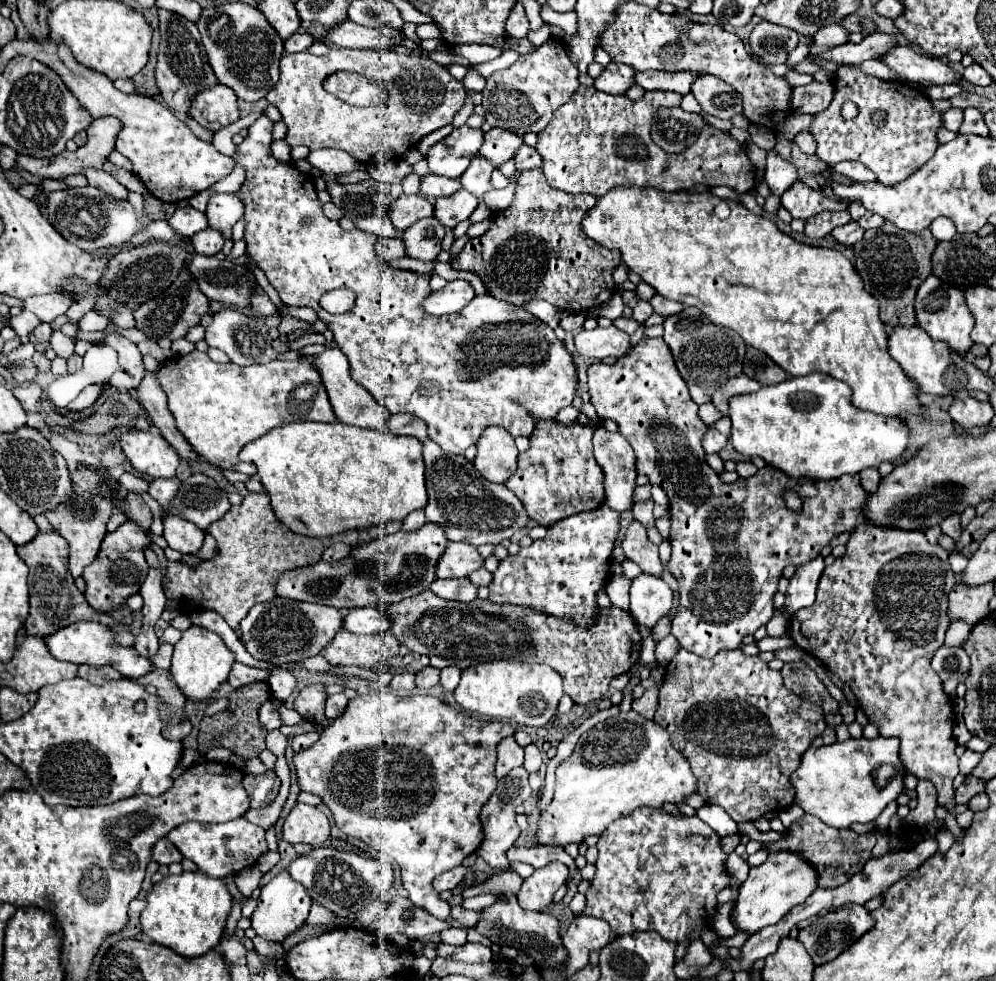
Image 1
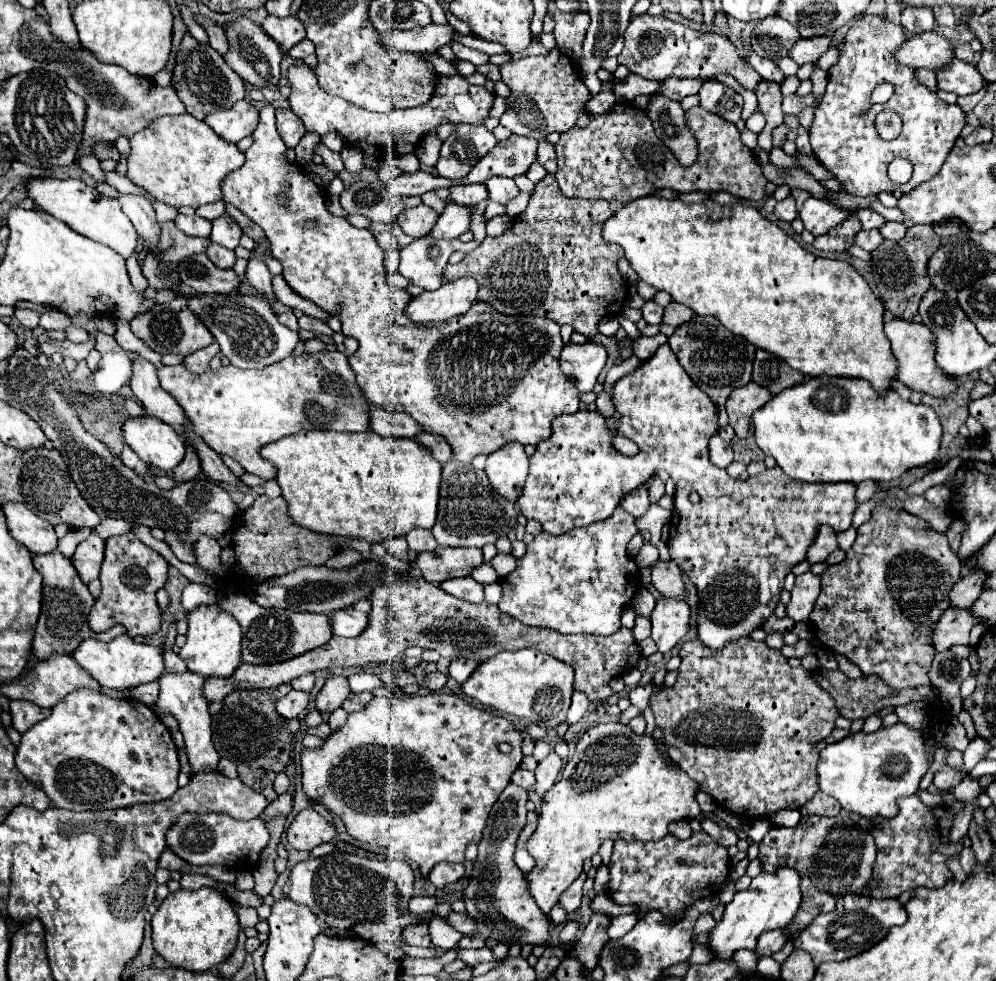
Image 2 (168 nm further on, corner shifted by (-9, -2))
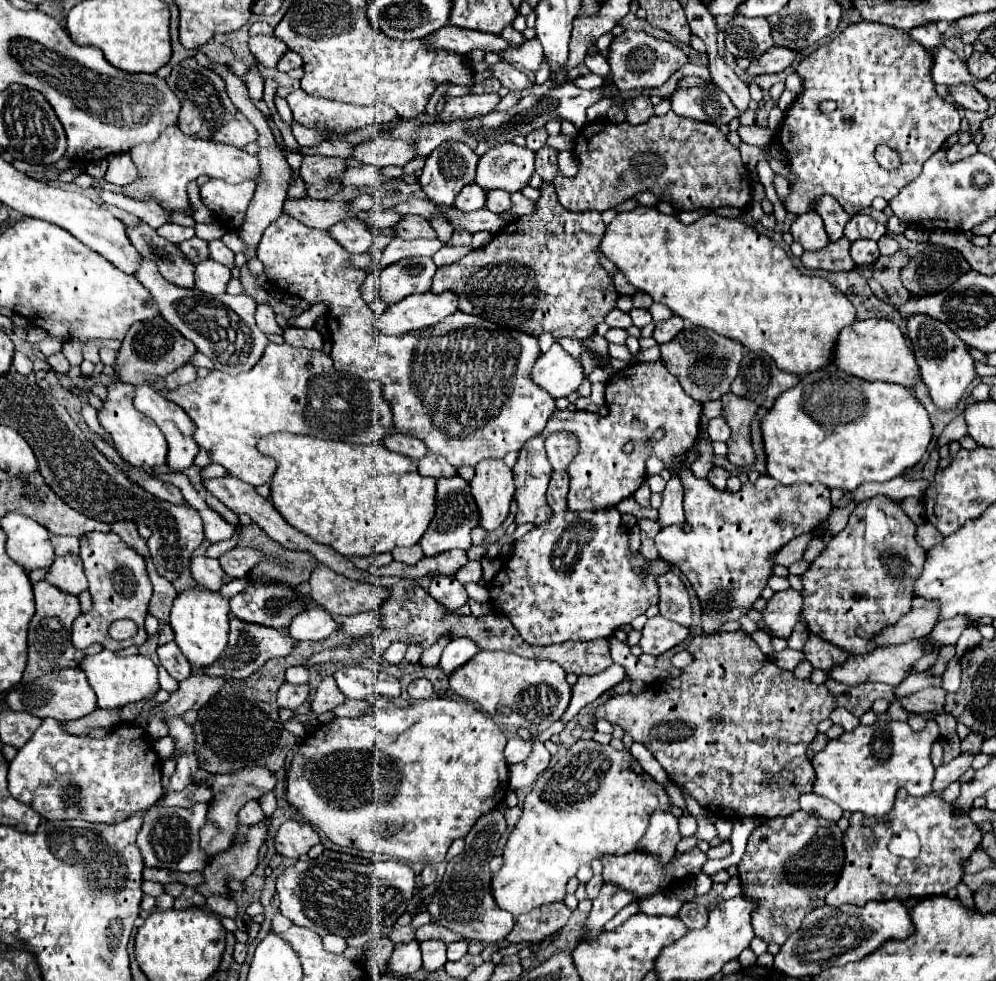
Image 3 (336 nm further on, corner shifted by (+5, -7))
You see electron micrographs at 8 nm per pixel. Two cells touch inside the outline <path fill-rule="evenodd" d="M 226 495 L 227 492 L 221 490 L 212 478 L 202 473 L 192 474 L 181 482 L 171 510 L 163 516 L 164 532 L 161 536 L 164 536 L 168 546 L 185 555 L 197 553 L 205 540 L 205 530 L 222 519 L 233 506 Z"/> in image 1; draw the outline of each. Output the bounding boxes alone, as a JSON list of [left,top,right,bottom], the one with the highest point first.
[[167,474,230,531],[163,515,205,554]]

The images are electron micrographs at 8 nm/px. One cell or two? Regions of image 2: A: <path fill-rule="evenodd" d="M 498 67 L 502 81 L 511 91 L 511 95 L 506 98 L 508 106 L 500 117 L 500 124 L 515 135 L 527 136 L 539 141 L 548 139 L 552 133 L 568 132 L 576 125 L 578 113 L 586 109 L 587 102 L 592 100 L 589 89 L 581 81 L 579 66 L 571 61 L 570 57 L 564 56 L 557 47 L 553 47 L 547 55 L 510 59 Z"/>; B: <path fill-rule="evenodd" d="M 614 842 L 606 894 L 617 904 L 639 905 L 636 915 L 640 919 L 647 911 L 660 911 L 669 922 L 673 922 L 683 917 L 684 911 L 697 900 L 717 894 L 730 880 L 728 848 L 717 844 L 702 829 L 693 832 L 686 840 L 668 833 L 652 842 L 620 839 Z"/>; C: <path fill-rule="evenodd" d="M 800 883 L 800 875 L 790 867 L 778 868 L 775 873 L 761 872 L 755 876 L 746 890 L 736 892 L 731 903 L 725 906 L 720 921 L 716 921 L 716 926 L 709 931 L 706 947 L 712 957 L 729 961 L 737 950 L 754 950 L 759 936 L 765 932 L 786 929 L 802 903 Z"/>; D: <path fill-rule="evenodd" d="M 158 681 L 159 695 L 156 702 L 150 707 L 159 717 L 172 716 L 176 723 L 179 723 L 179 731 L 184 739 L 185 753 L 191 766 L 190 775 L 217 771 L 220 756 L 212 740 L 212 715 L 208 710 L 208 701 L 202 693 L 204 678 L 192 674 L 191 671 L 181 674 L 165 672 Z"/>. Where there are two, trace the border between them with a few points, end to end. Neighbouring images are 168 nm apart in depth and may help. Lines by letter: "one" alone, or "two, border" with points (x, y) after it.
A: one
B: one
C: one
D: one

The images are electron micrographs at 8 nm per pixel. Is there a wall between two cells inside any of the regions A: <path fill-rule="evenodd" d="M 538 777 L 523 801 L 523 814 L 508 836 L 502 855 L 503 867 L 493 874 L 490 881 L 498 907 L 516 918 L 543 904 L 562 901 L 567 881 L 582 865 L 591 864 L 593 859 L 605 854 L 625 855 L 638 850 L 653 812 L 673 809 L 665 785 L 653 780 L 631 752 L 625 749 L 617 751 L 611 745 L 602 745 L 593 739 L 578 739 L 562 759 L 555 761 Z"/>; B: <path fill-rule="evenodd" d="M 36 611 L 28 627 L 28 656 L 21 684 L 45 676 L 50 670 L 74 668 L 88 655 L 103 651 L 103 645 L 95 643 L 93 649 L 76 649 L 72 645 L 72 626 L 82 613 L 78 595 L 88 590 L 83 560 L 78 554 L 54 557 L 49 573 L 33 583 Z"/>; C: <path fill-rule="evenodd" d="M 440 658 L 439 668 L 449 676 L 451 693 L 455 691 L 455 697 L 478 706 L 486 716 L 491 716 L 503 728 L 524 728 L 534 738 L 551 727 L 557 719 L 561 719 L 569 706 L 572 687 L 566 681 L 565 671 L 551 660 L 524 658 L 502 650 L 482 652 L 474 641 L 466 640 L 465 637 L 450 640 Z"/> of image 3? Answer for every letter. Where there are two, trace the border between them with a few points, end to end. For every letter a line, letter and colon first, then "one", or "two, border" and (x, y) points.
A: one
B: two, border (44, 579), (64, 591), (77, 596)
C: two, border (479, 649), (464, 663), (449, 676)

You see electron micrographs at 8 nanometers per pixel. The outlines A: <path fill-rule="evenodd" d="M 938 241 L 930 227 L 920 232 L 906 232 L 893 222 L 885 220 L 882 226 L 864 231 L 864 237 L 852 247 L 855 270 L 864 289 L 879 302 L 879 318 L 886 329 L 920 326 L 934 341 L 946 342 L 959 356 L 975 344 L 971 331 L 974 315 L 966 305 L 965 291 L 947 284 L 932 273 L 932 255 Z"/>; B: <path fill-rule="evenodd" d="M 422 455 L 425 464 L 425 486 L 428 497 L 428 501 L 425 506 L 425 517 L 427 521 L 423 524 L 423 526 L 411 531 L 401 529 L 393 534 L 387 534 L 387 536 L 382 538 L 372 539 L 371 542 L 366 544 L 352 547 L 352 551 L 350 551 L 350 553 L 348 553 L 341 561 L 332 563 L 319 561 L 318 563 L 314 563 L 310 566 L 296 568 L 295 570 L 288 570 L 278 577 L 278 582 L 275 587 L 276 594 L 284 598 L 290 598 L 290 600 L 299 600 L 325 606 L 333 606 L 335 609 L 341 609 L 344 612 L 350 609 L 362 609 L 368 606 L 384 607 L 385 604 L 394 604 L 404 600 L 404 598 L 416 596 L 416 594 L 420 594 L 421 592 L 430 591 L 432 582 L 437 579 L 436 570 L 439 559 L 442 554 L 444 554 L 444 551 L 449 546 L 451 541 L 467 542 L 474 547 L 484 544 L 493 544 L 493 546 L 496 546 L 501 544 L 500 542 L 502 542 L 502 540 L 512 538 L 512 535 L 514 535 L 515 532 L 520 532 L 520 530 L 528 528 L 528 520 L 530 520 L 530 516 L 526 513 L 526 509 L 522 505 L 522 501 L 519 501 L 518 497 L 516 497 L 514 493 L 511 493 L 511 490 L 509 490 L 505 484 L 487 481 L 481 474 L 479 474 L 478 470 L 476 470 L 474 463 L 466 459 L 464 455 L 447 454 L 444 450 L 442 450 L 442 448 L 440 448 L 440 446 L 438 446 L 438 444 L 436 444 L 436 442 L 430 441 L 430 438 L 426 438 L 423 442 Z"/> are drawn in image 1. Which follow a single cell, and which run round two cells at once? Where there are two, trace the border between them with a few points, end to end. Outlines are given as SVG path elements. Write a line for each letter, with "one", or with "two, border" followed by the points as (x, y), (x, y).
A: two, border (932, 274), (916, 290), (913, 310), (917, 324)
B: two, border (427, 521), (437, 523), (451, 540)

